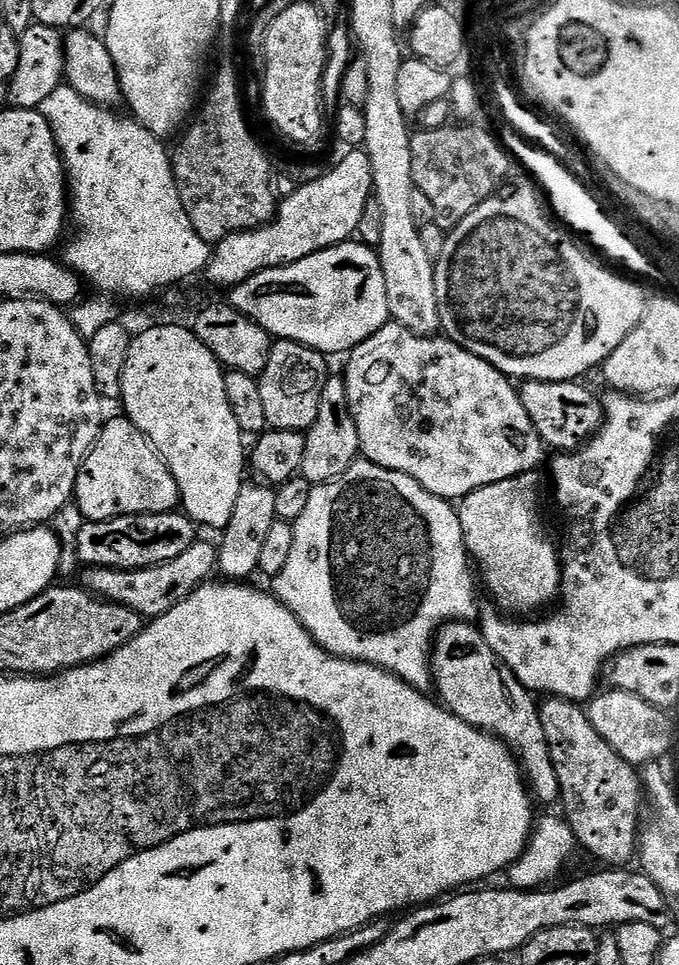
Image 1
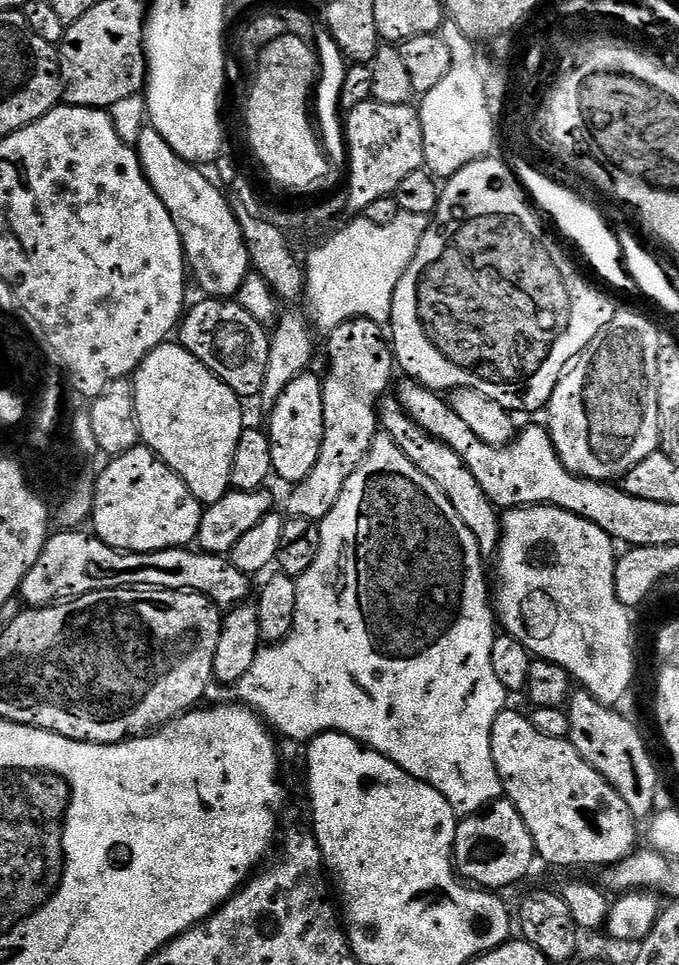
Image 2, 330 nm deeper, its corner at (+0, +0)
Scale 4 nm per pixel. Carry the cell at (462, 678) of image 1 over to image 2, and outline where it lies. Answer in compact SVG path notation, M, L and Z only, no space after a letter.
M505 710L494 718L494 730L490 738L494 766L504 787L503 795L522 814L530 838L534 838L537 857L556 868L597 868L603 870L622 862L637 851L637 817L622 802L618 790L584 761L582 754L566 738L549 738L536 729L531 719L520 712Z

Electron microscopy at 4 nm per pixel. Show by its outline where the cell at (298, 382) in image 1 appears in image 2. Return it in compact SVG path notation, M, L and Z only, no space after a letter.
M305 370L296 376L278 394L278 398L270 406L272 412L268 416L266 431L270 442L270 462L275 479L285 480L288 486L302 482L310 470L314 470L314 462L318 462L318 454L322 450L324 437L324 386L321 377L315 376L312 370Z

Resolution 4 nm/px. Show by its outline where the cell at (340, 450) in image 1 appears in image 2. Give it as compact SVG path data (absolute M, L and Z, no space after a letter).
M347 320L330 333L328 340L328 377L323 377L324 386L324 437L322 450L318 454L318 462L314 462L314 470L302 478L302 482L291 485L288 497L284 500L283 511L294 520L322 521L330 510L334 510L334 502L338 502L338 494L342 494L342 486L358 470L360 463L368 457L370 446L378 434L378 401L385 395L388 383L394 372L392 345L386 339L386 332L381 325L369 320Z

